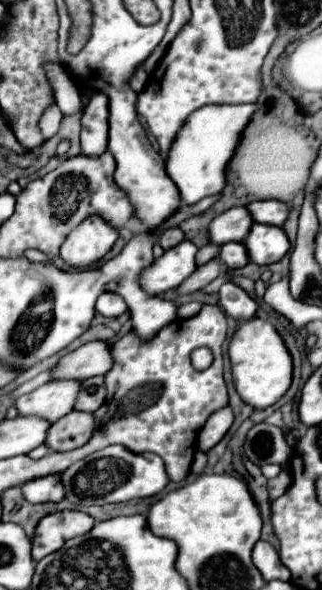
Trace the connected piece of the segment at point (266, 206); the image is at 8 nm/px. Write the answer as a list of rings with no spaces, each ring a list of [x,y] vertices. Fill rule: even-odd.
[[[252,201],[246,205],[252,221],[256,219],[284,219],[288,217],[288,207],[280,201]]]

